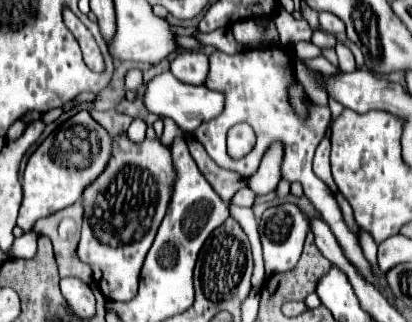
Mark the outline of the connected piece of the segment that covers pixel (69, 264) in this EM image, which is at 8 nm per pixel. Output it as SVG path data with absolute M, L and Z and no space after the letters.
M80 201L58 211L56 215L38 219L38 223L34 225L36 233L48 235L52 239L60 277L76 277L76 271L90 271L90 267L84 265L76 257L80 227L82 227L82 203Z

